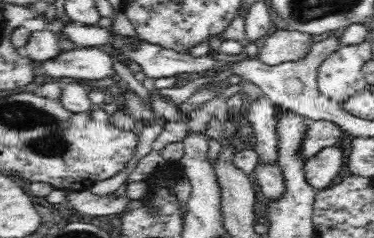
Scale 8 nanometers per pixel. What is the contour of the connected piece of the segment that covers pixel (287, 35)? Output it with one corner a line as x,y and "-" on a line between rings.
272,29
260,48
259,59
271,66
303,58
311,48
313,35
296,30

